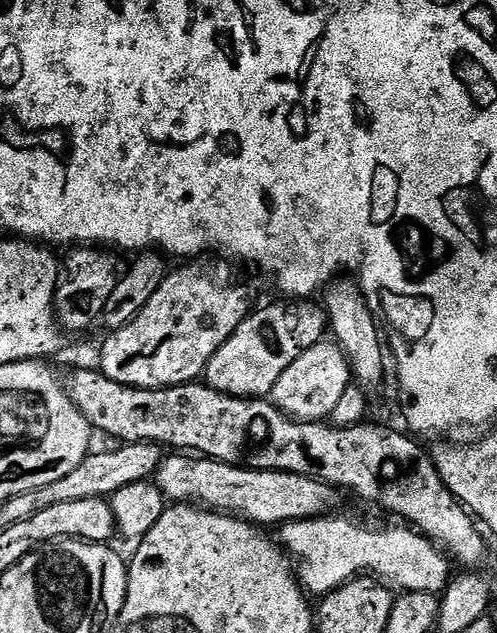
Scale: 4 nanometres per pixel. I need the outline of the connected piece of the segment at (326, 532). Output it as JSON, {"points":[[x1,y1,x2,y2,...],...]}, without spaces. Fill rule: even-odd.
{"points":[[336,516,290,521,279,530,283,548,300,560,298,580,309,594,334,593,341,585,367,573,400,591,422,591,440,595,447,589,450,580,449,558,427,537,408,527,371,529,370,526,359,525,348,517]]}

